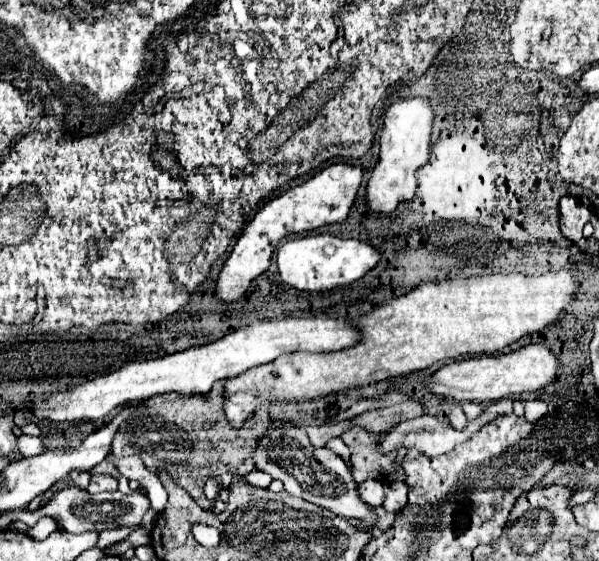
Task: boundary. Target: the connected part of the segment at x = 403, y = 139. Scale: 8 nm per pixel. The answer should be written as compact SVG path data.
M403 99L393 103L383 119L379 137L379 161L367 183L367 207L373 213L393 213L399 203L413 199L417 181L415 171L429 159L429 137L433 127L433 109L427 99Z

